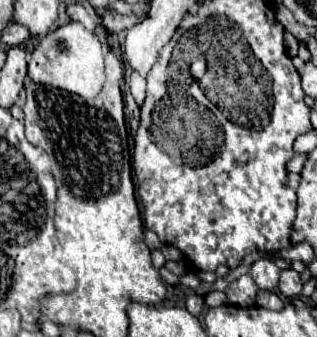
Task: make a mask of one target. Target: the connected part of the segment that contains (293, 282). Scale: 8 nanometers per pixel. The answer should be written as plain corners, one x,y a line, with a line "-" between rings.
283,270
279,278
279,292
285,298
299,298
301,296
301,278
295,270

